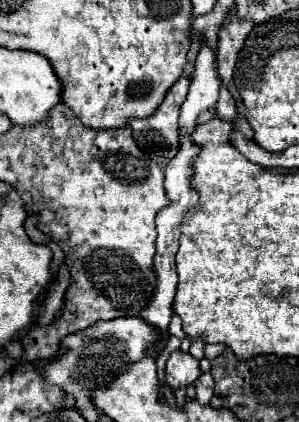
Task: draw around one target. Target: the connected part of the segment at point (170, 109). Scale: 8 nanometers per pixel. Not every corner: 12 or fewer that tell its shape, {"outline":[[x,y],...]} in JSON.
{"outline":[[181,76],[149,118],[129,118],[137,146],[159,166],[177,154]]}

